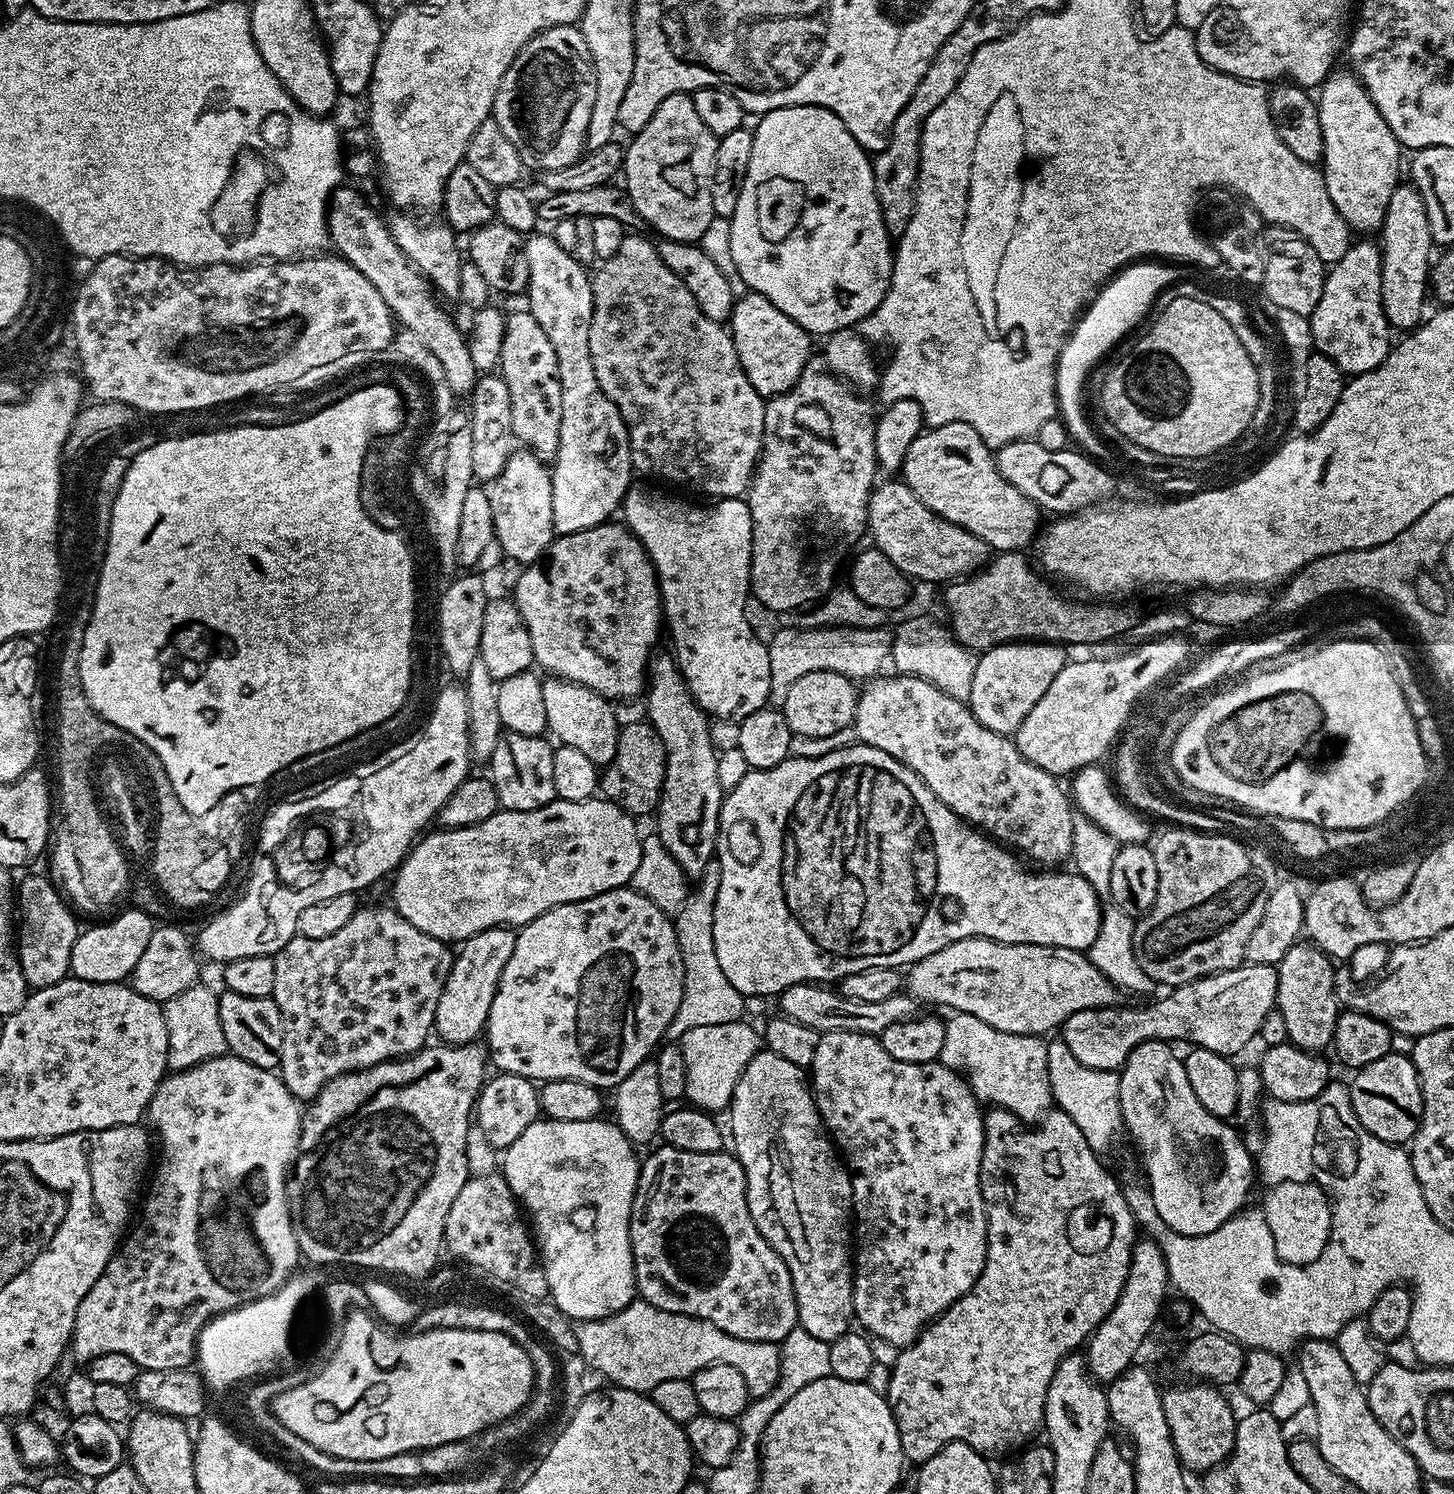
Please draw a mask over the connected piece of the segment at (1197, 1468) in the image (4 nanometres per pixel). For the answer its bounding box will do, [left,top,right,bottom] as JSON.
[1163,1382,1237,1474]

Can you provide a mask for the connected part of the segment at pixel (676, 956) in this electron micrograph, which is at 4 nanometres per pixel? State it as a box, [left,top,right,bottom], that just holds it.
[486,886,682,1090]

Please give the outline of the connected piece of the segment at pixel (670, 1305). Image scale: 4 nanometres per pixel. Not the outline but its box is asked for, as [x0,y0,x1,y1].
[630,1146,798,1345]

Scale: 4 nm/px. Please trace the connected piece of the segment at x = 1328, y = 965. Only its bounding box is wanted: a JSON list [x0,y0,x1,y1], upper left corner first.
[1274,942,1338,1053]

